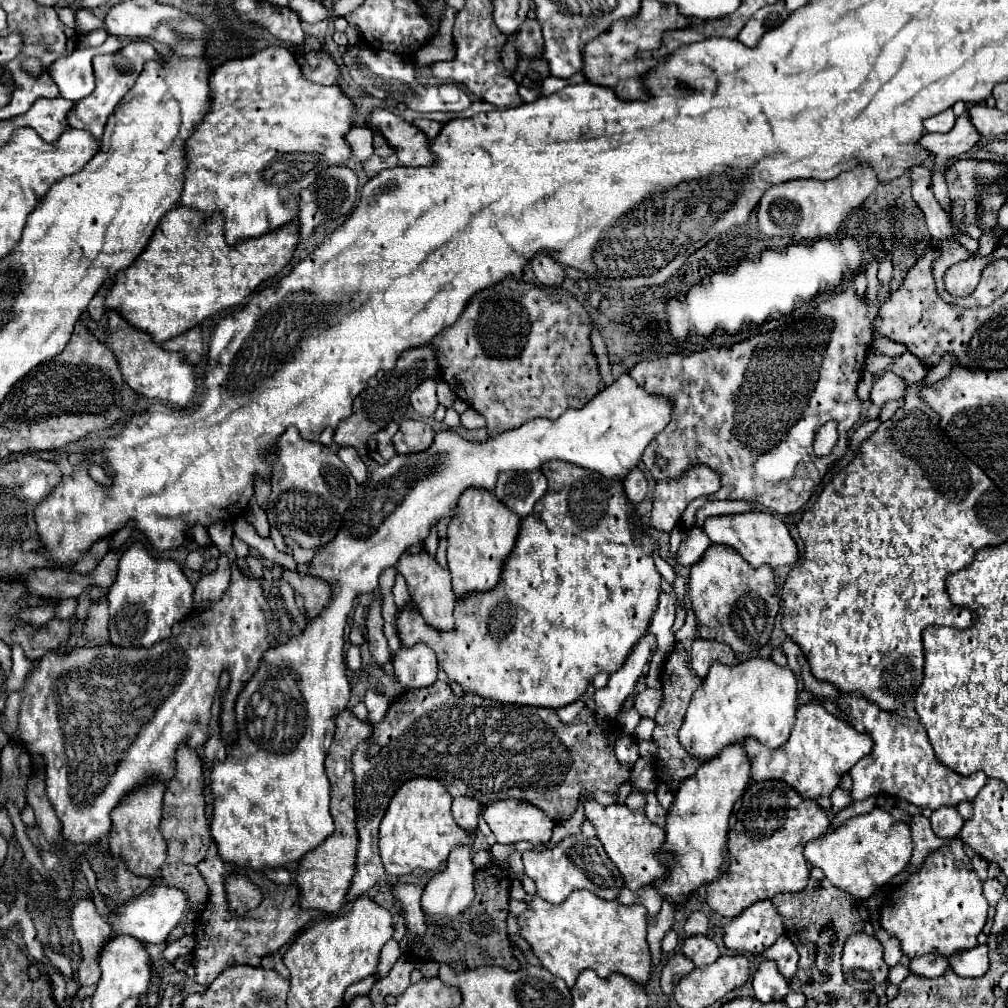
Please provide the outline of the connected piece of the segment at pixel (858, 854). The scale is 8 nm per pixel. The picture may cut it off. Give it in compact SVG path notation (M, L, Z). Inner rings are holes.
M876 807L872 813L852 817L836 831L806 843L804 857L810 865L820 867L834 887L858 899L868 899L876 889L890 883L908 865L912 847L908 825L894 821L888 811Z

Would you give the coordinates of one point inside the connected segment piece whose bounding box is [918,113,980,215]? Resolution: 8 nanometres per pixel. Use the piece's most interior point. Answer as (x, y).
(946, 147)

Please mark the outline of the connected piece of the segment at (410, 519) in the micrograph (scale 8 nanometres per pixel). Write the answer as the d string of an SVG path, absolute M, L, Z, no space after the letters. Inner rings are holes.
M622 373L612 385L608 385L604 391L600 391L592 401L588 401L584 407L580 409L566 409L558 419L532 419L528 423L524 423L522 427L516 427L516 429L510 429L510 431L504 431L496 437L488 437L486 441L482 443L476 443L476 441L466 441L464 437L460 437L458 433L454 433L452 429L444 429L444 431L438 431L432 445L426 449L426 451L420 451L420 453L408 453L408 455L396 455L392 457L388 463L384 465L378 465L374 459L370 459L370 455L366 453L362 459L364 463L368 465L368 471L370 471L370 479L366 481L366 485L360 489L358 493L358 499L354 499L354 503L350 505L350 509L346 511L344 515L344 523L340 527L340 531L336 533L336 537L324 545L312 559L312 569L310 573L316 575L316 577L322 577L326 579L330 585L332 585L332 603L328 603L328 607L324 609L324 613L320 617L316 617L314 621L308 623L308 627L298 635L298 637L292 637L288 643L284 645L278 645L274 649L270 649L258 671L254 673L254 677L246 683L246 687L242 689L238 701L236 701L236 723L238 723L238 745L232 745L228 749L228 757L224 763L214 763L214 769L212 769L212 793L214 793L214 819L212 819L212 837L216 841L216 847L218 847L218 855L222 861L226 863L232 863L236 867L242 867L242 869L254 869L254 871L262 871L262 869L276 869L276 867L284 867L288 863L296 863L300 861L308 851L316 849L334 829L334 823L332 823L332 817L330 817L330 811L328 811L328 805L330 805L330 783L328 783L328 775L324 771L324 757L328 753L328 747L332 743L332 737L334 737L334 729L336 729L336 717L342 709L346 709L346 703L350 699L350 685L348 685L348 679L346 679L346 665L344 665L344 627L346 627L346 621L348 621L348 615L354 607L354 599L358 593L370 593L370 591L376 591L378 587L378 579L382 575L382 571L386 567L392 567L396 565L396 561L400 559L400 555L416 545L416 543L422 543L428 533L430 533L430 527L432 525L438 525L442 519L450 517L460 495L470 489L470 487L476 487L476 489L486 489L486 491L494 491L496 487L496 481L498 481L498 475L504 473L504 471L540 471L544 463L548 461L568 461L572 465L578 465L578 467L584 467L584 469L590 469L590 471L596 471L600 473L602 477L608 477L608 479L620 479L624 481L626 475L640 463L640 457L646 449L646 445L654 439L654 435L658 435L666 423L670 421L670 403L662 401L660 397L654 397L654 395L648 395L646 391L642 391L642 387L638 387L638 383L628 375L628 373Z

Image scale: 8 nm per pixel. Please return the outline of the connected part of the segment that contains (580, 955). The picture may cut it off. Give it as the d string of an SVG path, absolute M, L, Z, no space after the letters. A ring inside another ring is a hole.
M574 891L566 901L552 905L534 895L526 911L518 917L520 935L532 945L534 955L542 967L552 975L574 985L582 969L596 971L598 977L622 973L638 983L646 983L650 975L650 947L646 941L648 913L642 905L622 905L618 901L604 901L590 891Z

